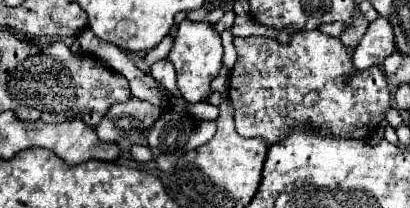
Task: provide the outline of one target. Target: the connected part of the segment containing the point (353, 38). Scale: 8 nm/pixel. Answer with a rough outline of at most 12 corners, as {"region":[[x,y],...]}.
{"region":[[358,18],[354,28],[342,34],[342,42],[348,48],[356,48],[368,22]]}

